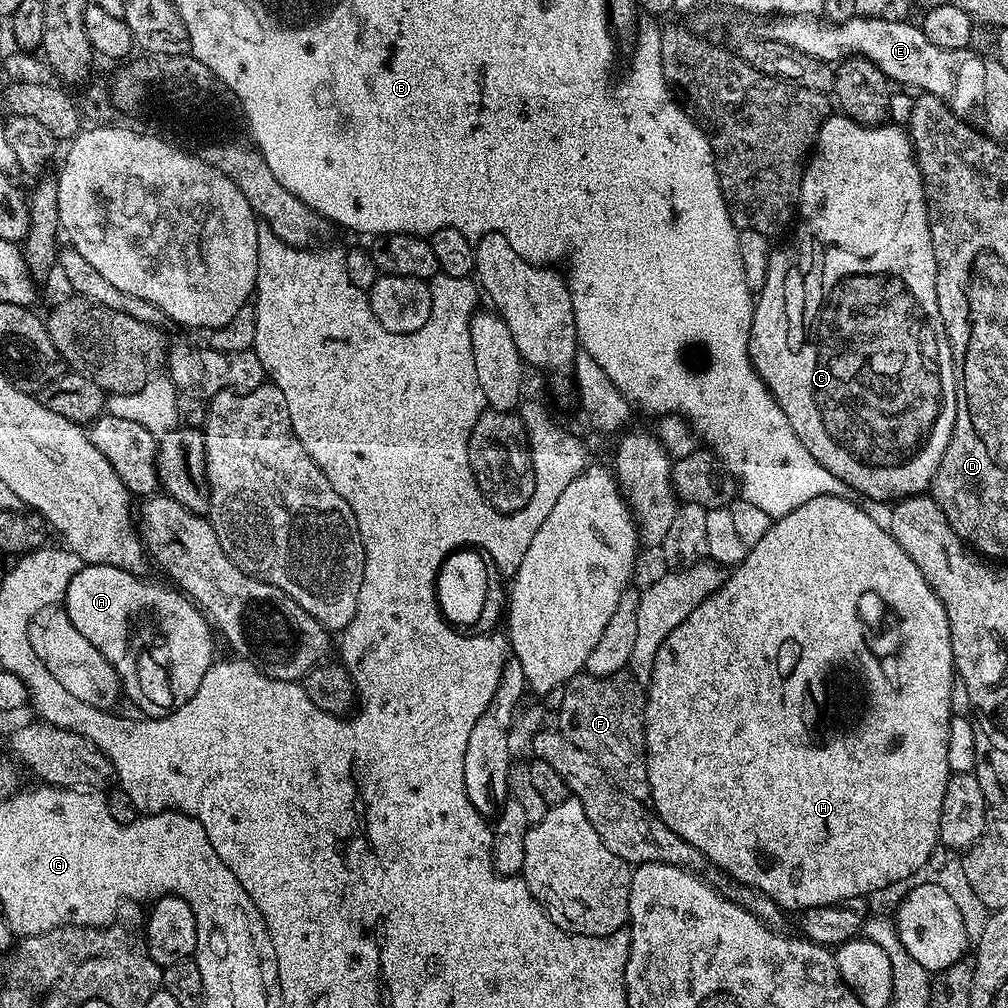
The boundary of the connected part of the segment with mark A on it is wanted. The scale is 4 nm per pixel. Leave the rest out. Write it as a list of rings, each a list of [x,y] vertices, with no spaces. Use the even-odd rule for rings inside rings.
[[[84,564],[78,574],[70,578],[62,607],[68,613],[70,622],[74,622],[74,626],[78,626],[78,630],[82,630],[88,641],[103,654],[106,662],[114,666],[123,695],[127,699],[129,696],[144,711],[141,713],[145,717],[155,718],[168,716],[194,698],[194,690],[198,690],[206,670],[210,670],[214,662],[214,632],[204,613],[183,592],[172,586],[163,588],[144,579],[148,578],[109,564]]]

